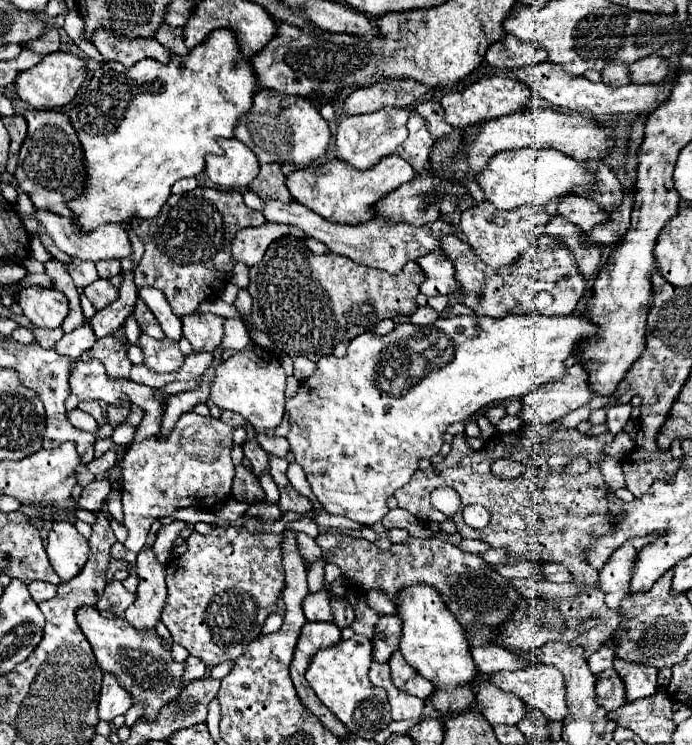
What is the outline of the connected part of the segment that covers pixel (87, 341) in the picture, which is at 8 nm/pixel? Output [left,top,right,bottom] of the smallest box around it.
[57,320,97,360]

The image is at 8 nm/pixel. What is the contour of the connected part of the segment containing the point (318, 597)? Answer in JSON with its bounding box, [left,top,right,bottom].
[303,590,333,622]

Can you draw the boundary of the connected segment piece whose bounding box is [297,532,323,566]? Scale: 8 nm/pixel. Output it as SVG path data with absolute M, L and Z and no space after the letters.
M297 532L297 542L299 542L299 552L301 556L307 560L309 566L313 566L319 558L323 558L323 550L317 546L317 542L313 538L309 538L303 532Z

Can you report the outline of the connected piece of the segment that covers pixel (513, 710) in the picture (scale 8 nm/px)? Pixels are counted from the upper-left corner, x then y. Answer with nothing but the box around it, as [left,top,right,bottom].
[475,682,525,726]

